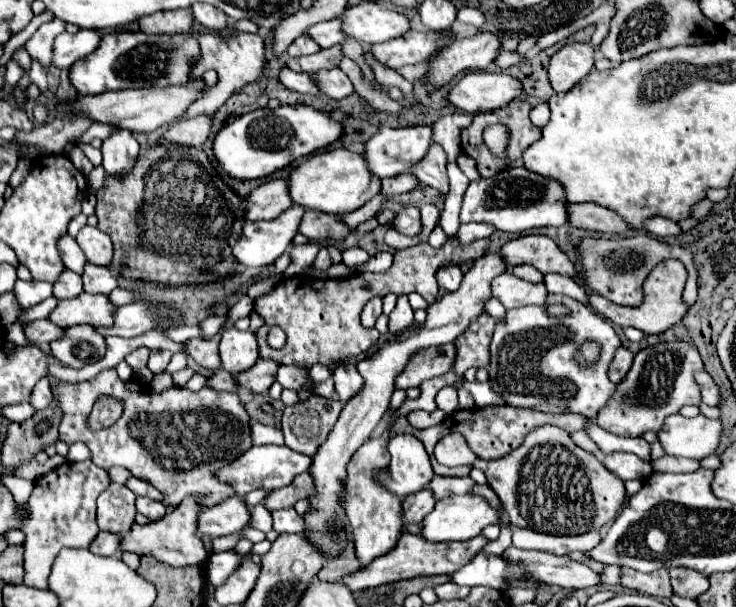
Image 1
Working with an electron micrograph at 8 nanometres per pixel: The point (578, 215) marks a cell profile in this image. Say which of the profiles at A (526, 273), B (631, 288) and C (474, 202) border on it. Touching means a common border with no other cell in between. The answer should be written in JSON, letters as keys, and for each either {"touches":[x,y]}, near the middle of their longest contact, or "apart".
{"A":"apart","B":{"touches":[617,234]},"C":{"touches":[567,213]}}

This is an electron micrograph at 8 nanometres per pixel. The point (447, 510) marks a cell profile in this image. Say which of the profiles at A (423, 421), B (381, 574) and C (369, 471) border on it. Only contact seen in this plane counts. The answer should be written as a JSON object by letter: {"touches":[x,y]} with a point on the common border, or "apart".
{"A":"apart","B":{"touches":[448,541]},"C":"apart"}

